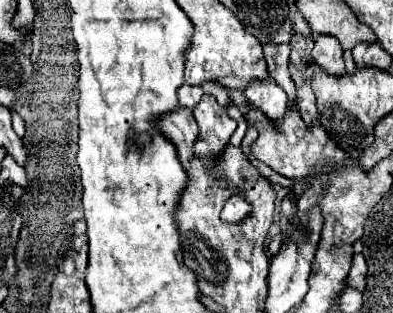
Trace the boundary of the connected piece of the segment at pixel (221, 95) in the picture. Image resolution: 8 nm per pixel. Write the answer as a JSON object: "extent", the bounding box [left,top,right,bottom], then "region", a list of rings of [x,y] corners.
{"extent":[203,83,231,105],"region":[[[205,83],[203,85],[203,91],[205,93],[211,93],[217,101],[219,101],[219,105],[227,105],[231,99],[229,99],[229,95],[227,95],[227,91],[223,89],[223,85],[219,85],[219,83]]]}

